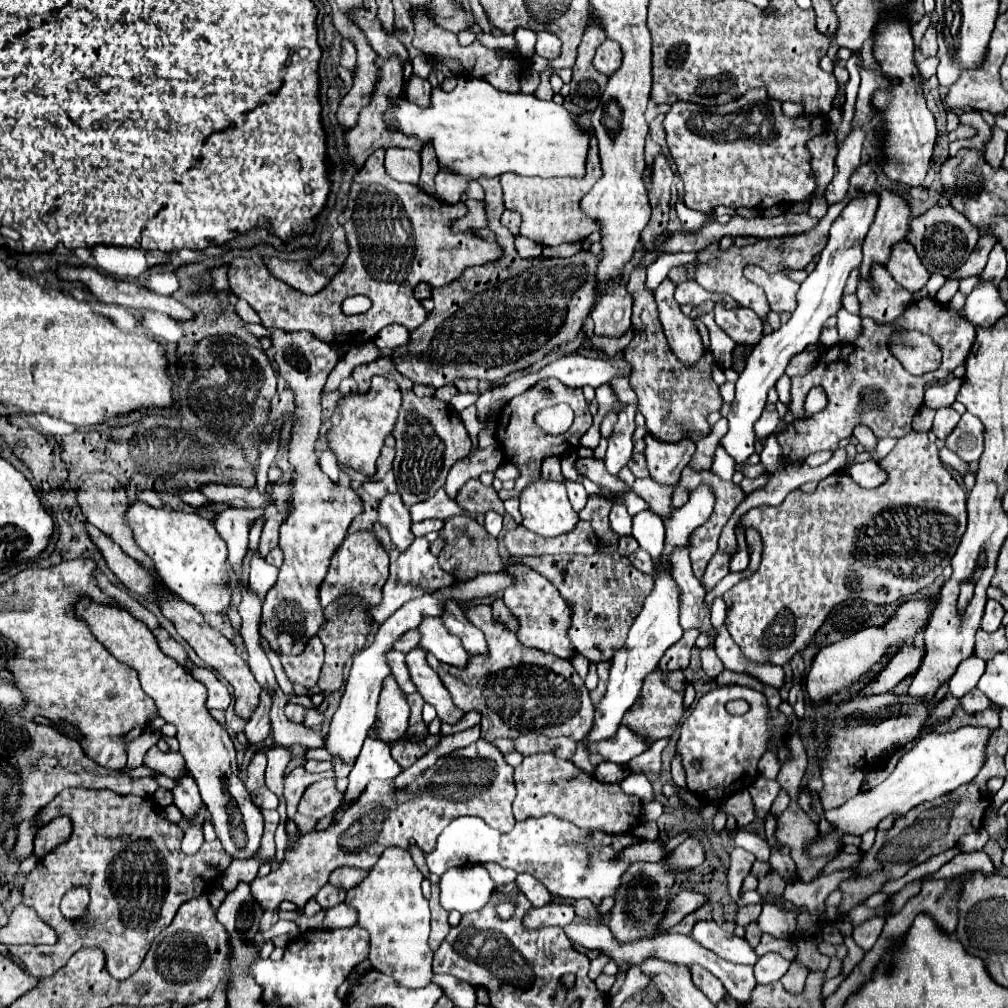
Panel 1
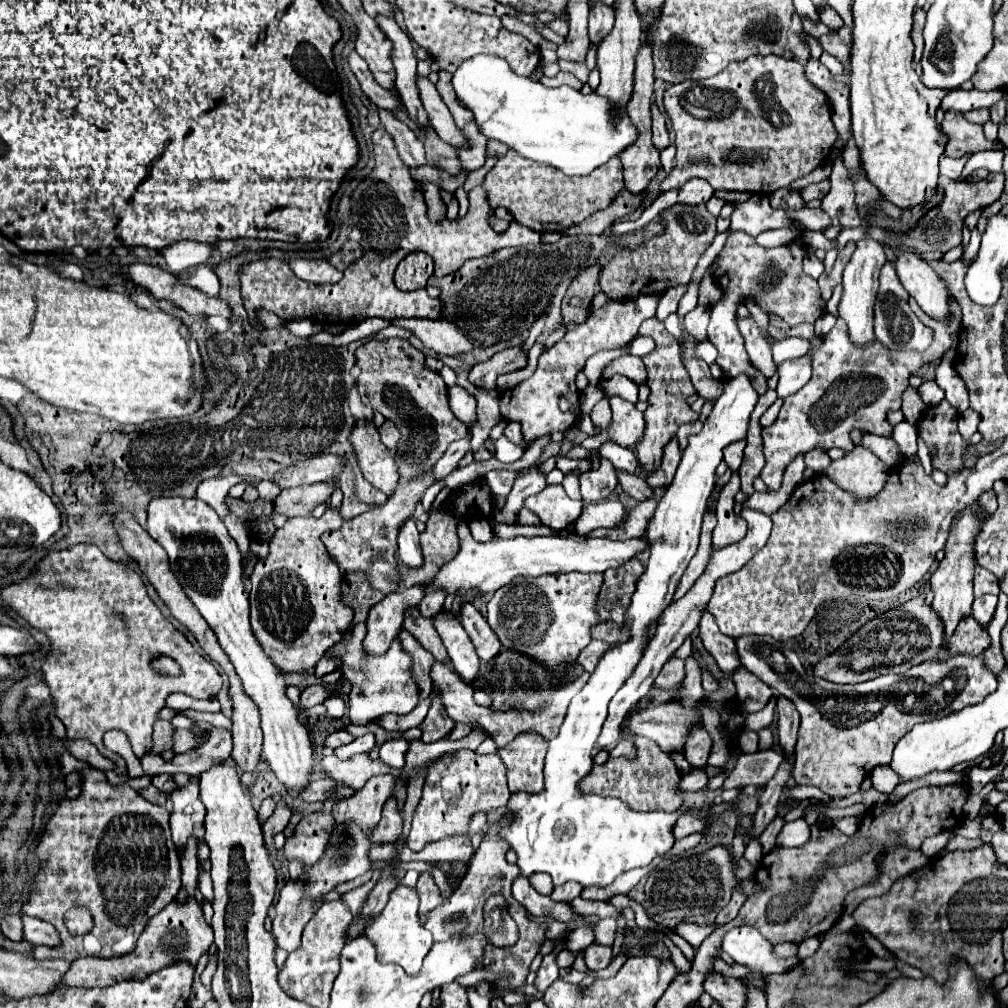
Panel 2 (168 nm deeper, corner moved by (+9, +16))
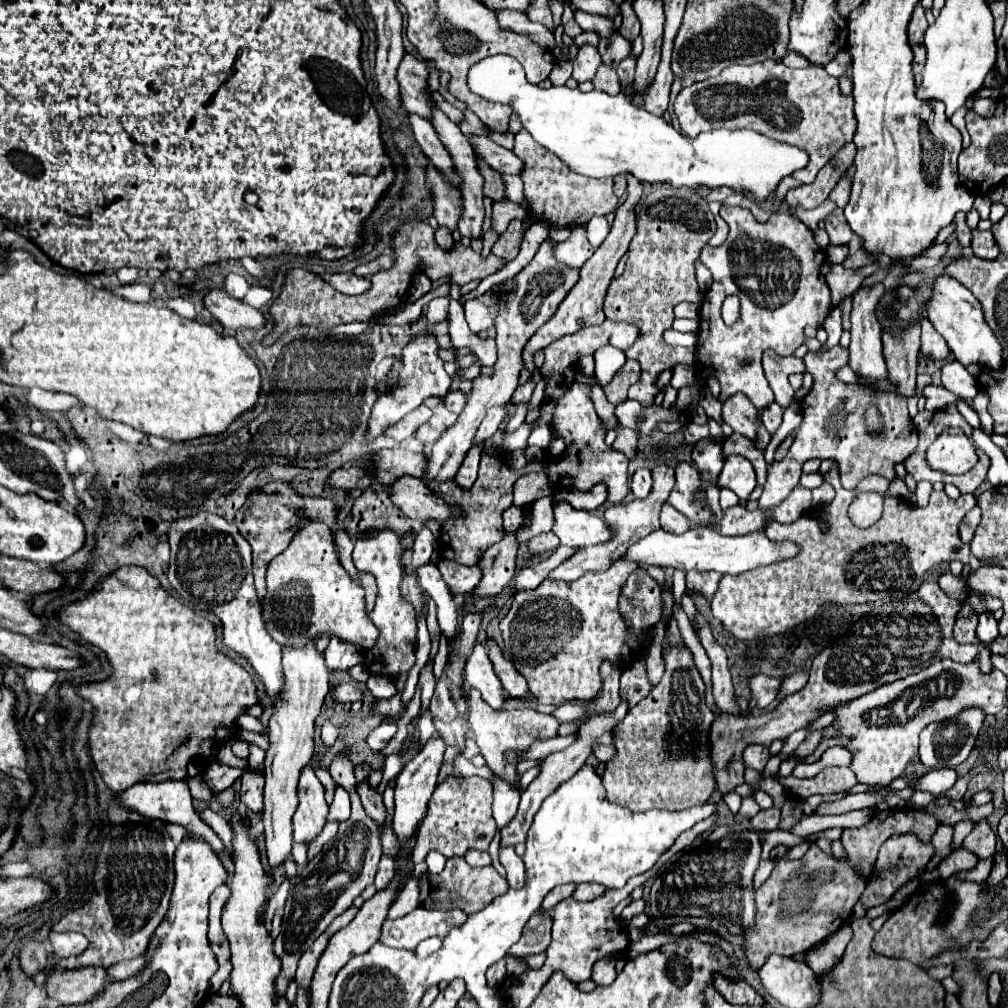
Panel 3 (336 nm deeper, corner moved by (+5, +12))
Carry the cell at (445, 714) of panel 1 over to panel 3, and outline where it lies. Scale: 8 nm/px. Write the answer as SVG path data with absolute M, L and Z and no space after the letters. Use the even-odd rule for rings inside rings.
M470 688L470 698L466 700L468 710L466 710L466 720L472 728L474 740L480 748L480 754L486 760L486 766L498 774L500 778L504 778L506 782L516 782L516 764L508 764L504 760L504 752L506 750L526 750L534 740L546 740L546 738L554 738L558 732L560 722L552 716L552 714L540 714L534 710L494 710L490 708L480 696L478 690Z

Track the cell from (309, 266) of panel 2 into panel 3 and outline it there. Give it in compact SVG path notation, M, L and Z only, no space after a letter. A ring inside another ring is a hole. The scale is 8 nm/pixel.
M342 272L342 274L320 274L320 278L330 284L334 290L342 294L362 294L366 288L370 288L368 278L358 278L352 272Z

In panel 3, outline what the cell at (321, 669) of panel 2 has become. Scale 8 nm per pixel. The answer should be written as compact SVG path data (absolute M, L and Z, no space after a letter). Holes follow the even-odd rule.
M330 640L324 660L328 670L350 670L352 666L364 662L364 650L352 644L342 644L340 640Z

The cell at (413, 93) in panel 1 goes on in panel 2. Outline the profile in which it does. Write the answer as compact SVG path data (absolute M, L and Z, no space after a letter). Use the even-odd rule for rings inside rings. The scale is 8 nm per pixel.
M418 78L418 90L420 90L420 98L422 98L422 104L428 112L428 118L430 118L430 124L432 128L436 130L436 134L452 144L454 148L470 148L470 142L466 140L466 136L460 132L460 128L454 124L454 118L448 110L448 106L442 102L436 86L428 80L428 78Z

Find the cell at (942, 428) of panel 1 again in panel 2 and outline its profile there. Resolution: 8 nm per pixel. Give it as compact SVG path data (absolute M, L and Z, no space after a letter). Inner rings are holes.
M946 400L940 402L938 406L928 408L922 414L922 420L918 422L918 434L928 446L928 452L932 456L933 469L944 472L946 476L950 476L950 472L962 472L962 468L964 468L964 460L962 458L964 458L964 454L968 450L968 442L960 436L958 428L954 432L954 424L958 426L958 412Z

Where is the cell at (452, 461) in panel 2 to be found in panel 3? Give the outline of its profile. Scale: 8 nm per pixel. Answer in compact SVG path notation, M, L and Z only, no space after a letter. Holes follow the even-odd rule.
M490 408L490 412L486 414L484 422L480 424L480 428L478 428L478 432L476 432L474 440L472 440L472 446L480 446L484 440L488 440L498 430L504 416L506 416L504 408Z

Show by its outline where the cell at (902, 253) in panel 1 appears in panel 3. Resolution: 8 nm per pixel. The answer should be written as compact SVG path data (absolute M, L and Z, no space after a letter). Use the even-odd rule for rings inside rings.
M950 276L934 278L930 296L926 298L926 314L928 314L928 320L932 322L932 326L948 342L950 352L954 354L954 358L960 364L968 366L972 362L976 362L976 364L980 362L982 366L988 366L988 368L1000 368L1002 346L998 344L998 338L994 336L994 332L990 332L990 326L984 320L978 300L958 280L950 278Z

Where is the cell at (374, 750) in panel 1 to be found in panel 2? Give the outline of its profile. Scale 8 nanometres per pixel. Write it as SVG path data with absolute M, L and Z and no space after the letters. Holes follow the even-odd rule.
M390 740L380 748L380 760L394 768L402 768L406 764L408 748L410 748L408 740Z

